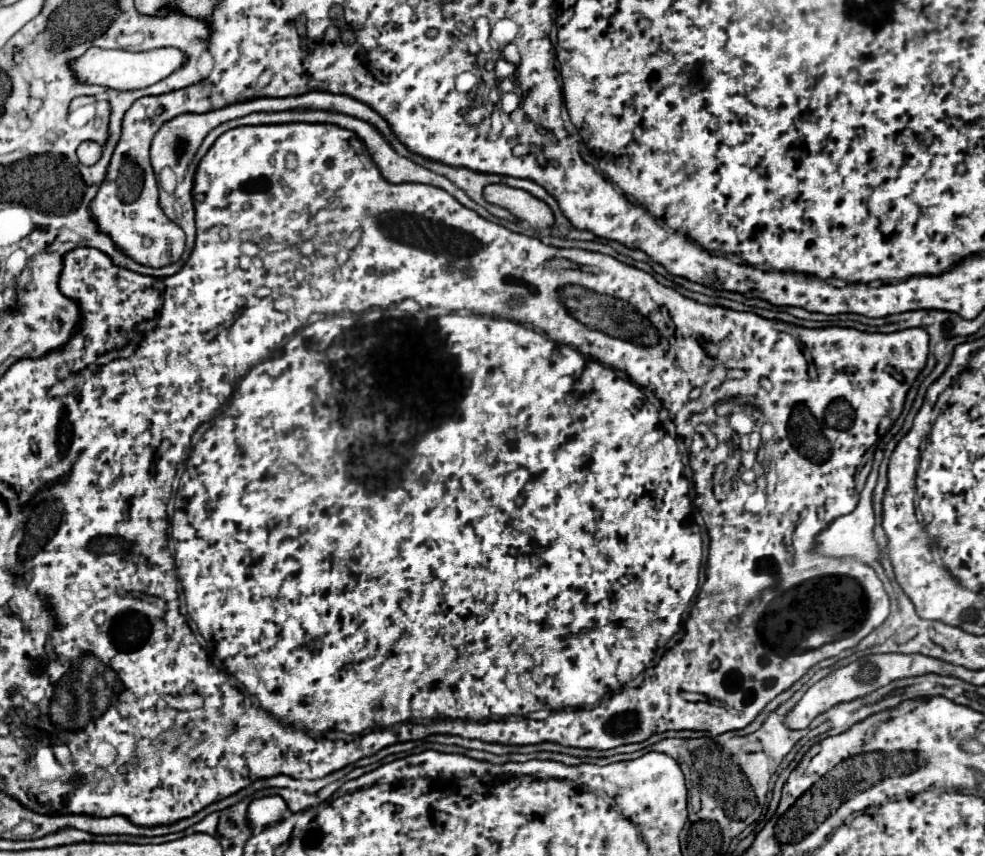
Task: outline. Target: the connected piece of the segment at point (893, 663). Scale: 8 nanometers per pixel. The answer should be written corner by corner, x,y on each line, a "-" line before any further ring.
868,655
860,661
854,661
846,667
840,667
836,671
832,671
828,677
824,677
822,681
818,681
816,685
812,685
802,701
788,713
788,727
790,729
806,729
812,719
816,719
820,713
826,713
828,709
832,709
838,703
846,703
846,701
854,701
860,697
866,697
868,693
896,681
896,679
904,679
904,677
918,677
918,675
926,675
926,673
936,673
936,675
946,675
946,661
934,659
934,657
926,657
926,655

